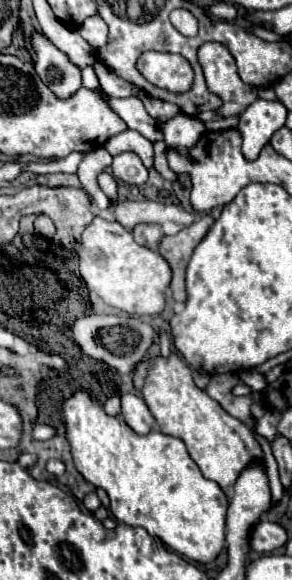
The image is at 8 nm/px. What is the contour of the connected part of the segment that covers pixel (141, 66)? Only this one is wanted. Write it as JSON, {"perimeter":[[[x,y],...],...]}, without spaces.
{"perimeter":[[[144,52],[138,58],[138,70],[154,86],[184,92],[190,86],[190,66],[180,54],[168,52]]]}

